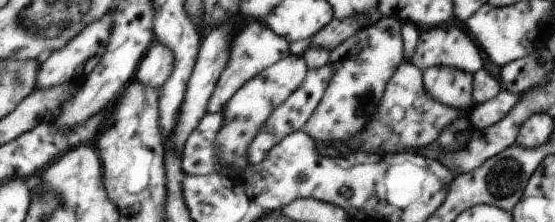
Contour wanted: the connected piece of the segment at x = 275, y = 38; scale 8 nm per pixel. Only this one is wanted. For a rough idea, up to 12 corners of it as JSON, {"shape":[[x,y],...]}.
{"shape":[[264,19],[234,23],[208,113],[266,67],[288,57],[288,41]]}

